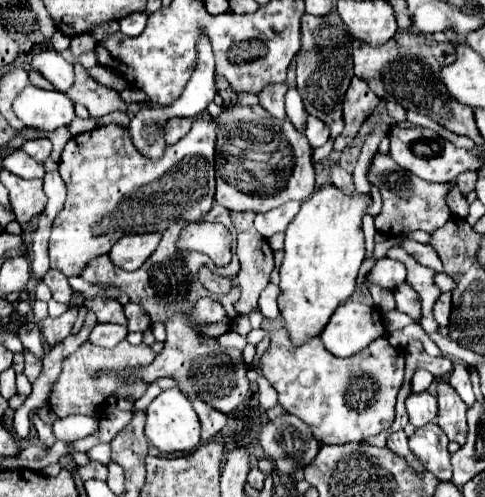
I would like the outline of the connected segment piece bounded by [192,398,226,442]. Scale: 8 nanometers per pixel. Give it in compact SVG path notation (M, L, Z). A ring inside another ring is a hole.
M194 398L192 404L194 404L194 410L196 410L196 414L200 418L200 424L202 424L200 438L202 438L202 442L206 442L208 438L212 438L216 432L220 432L224 428L226 416L222 412L214 410L212 406L204 406L204 402L200 402L198 398Z

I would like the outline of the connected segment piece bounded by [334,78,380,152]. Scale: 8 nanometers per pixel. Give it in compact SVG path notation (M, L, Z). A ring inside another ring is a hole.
M352 78L344 102L342 102L342 120L344 120L344 130L342 134L334 140L334 150L340 152L360 130L362 122L366 120L368 114L378 106L380 98L362 82L360 78Z

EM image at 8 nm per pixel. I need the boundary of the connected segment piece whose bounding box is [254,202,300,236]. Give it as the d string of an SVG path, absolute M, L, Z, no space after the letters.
M286 202L266 214L256 214L254 218L254 226L256 230L264 236L264 234L276 234L276 232L284 232L286 226L294 220L294 216L298 214L300 204L298 202Z

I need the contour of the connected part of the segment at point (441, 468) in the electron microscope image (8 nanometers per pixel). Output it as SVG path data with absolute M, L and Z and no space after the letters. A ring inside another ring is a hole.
M436 422L416 428L414 436L410 436L410 450L414 450L414 454L424 462L426 470L432 472L438 480L452 478L448 438Z

